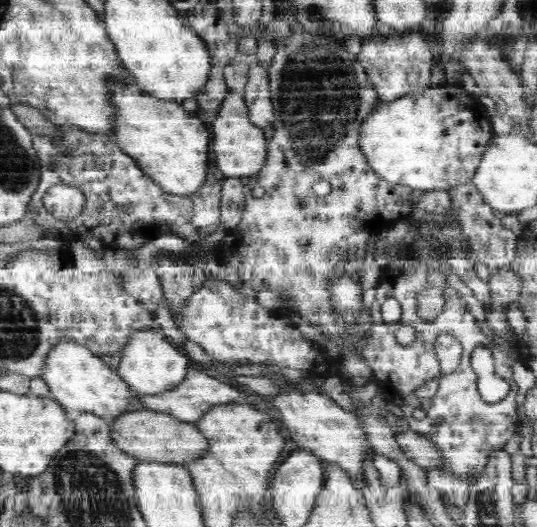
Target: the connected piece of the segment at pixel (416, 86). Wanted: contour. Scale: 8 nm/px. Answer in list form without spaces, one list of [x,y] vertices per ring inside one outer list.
[[[379,22],[390,32],[388,36],[381,39],[363,41],[357,61],[366,69],[370,81],[373,83],[378,96],[383,102],[392,102],[407,94],[419,93],[431,86],[431,67],[435,58],[431,53],[429,43],[418,31],[411,31],[408,34],[393,34],[397,29],[392,29],[387,23]]]

